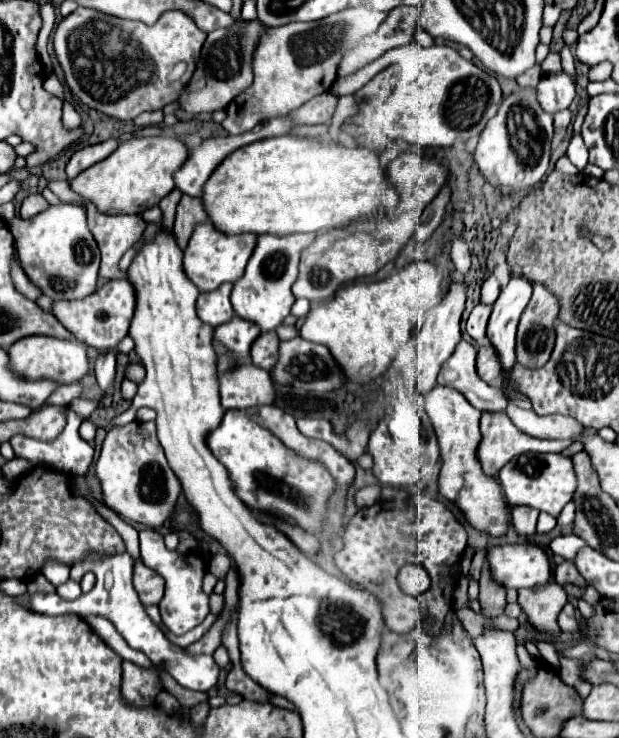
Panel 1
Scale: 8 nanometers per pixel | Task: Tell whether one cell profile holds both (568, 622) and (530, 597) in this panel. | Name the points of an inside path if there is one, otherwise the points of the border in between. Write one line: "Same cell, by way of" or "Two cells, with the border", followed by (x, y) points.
Two cells, with the border (561, 630), (560, 625), (558, 624), (560, 612), (563, 611), (564, 606), (571, 601)

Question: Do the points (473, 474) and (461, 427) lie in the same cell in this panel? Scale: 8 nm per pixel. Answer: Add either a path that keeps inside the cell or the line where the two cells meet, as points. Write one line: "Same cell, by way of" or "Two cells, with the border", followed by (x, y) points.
Same cell, by way of (472, 466)

